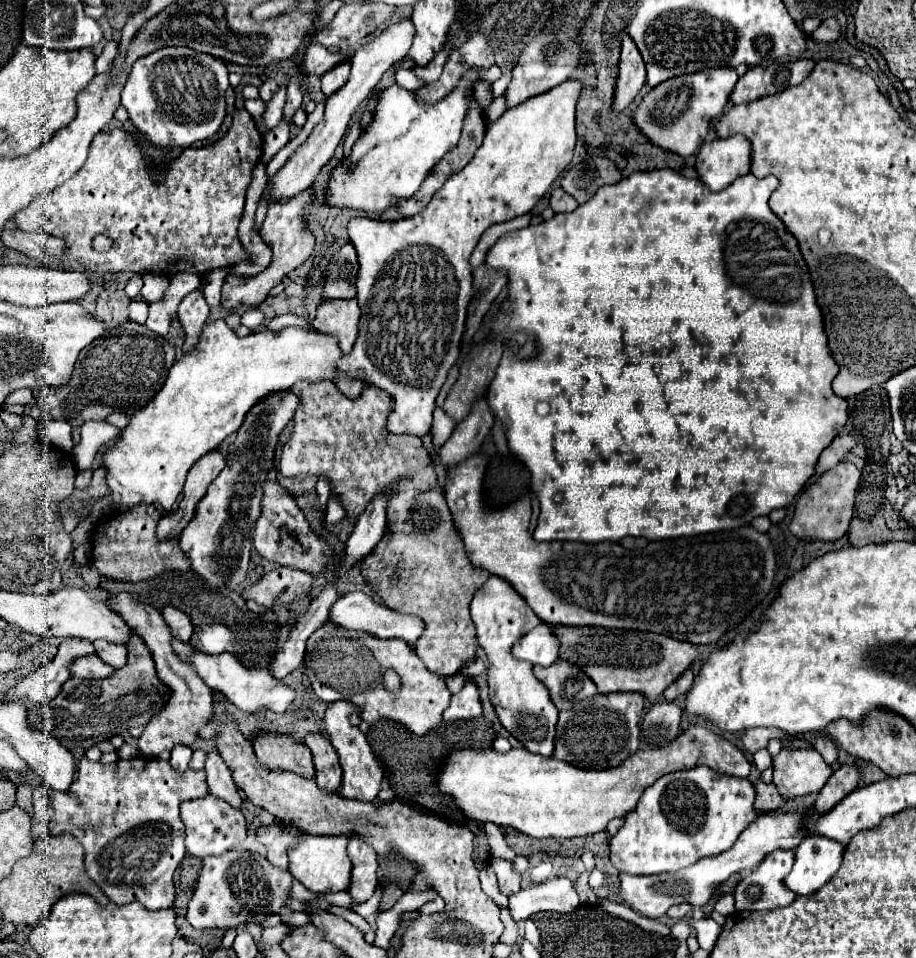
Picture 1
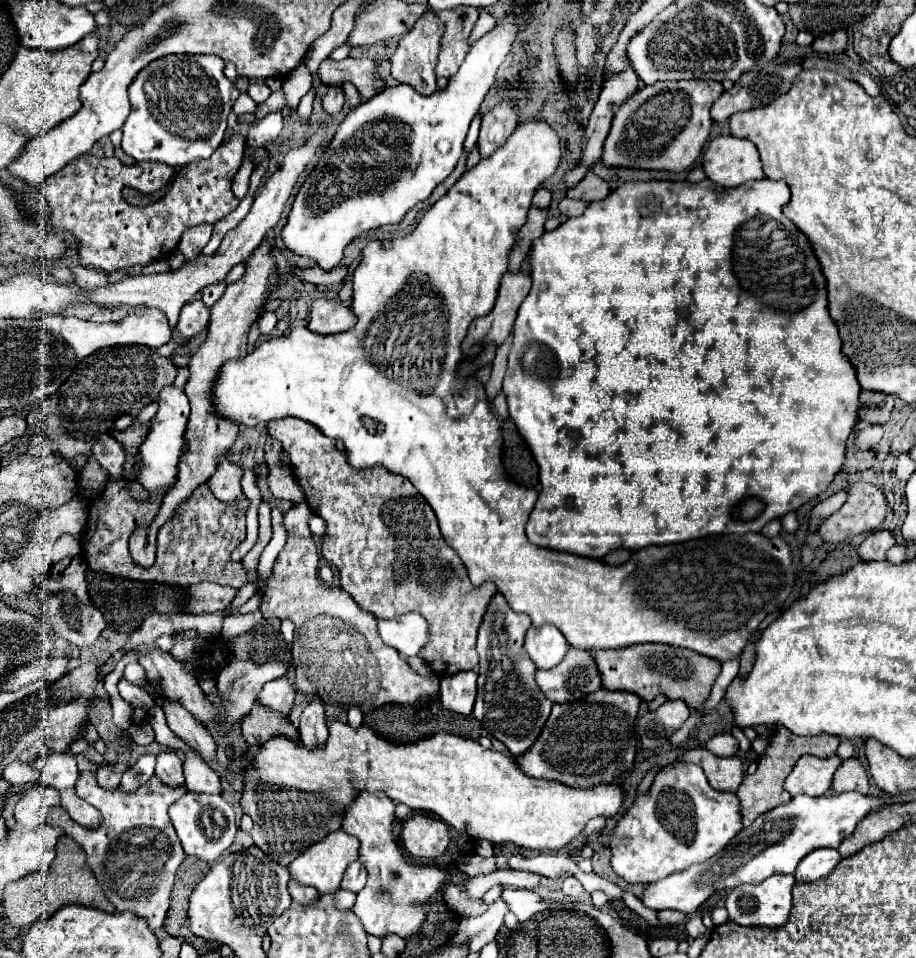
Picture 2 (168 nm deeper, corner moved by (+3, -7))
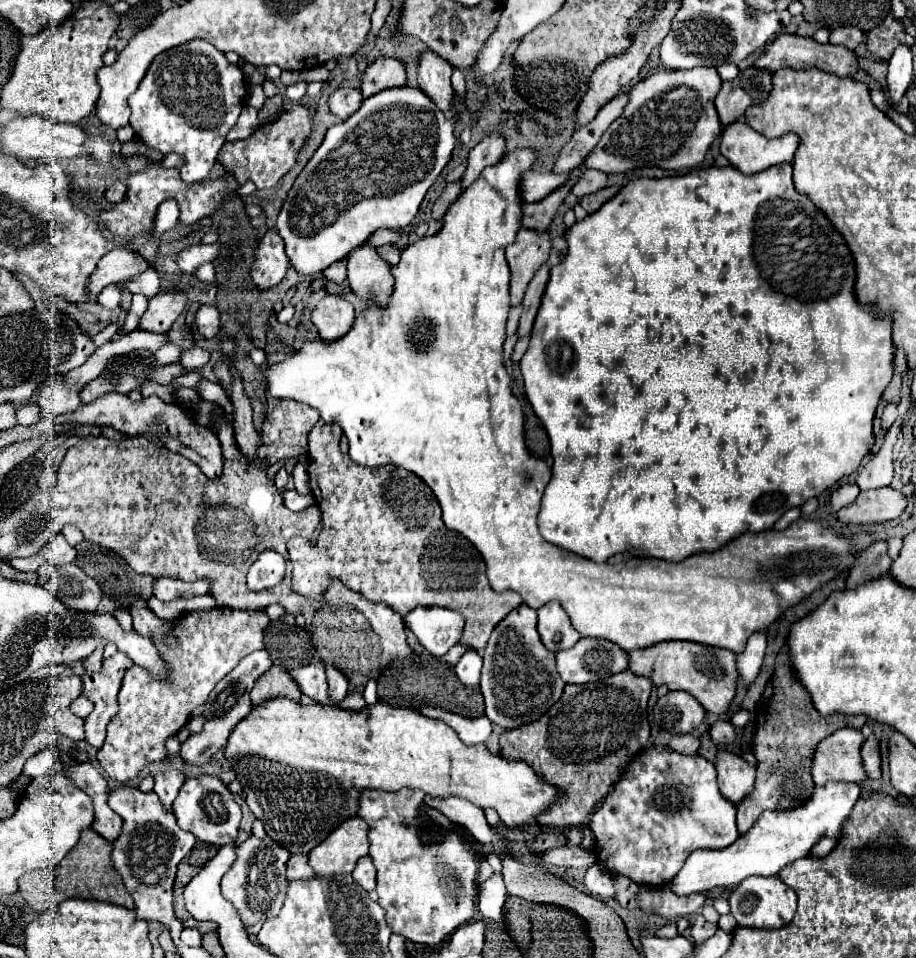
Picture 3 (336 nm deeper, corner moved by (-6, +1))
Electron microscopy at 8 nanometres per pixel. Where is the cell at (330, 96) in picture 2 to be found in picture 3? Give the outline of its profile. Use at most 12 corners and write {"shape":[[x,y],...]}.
{"shape":[[337,88],[329,110],[347,120],[361,106],[359,88]]}

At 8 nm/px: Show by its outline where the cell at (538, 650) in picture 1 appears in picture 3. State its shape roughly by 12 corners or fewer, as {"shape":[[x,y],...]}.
{"shape":[[559,602],[539,612],[537,630],[547,650],[571,648],[581,636]]}

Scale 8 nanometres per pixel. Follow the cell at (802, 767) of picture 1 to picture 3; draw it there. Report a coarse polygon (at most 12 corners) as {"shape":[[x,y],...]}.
{"shape":[[841,728],[813,754],[815,786],[867,780],[861,732]]}

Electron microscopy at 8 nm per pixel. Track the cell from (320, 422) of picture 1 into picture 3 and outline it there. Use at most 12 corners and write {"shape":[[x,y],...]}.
{"shape":[[307,436],[317,546],[287,542],[293,590],[339,578],[401,616],[465,616],[483,650],[523,602],[445,532],[421,478],[361,468]]}

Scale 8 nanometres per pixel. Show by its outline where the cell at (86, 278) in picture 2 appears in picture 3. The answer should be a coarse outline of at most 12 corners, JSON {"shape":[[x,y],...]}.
{"shape":[[153,268],[119,282],[117,288],[147,298],[159,292]]}

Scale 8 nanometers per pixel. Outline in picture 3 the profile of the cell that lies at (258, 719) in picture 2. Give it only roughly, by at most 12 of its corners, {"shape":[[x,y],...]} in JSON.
{"shape":[[273,666],[251,690],[253,706],[271,698],[301,702],[297,684]]}

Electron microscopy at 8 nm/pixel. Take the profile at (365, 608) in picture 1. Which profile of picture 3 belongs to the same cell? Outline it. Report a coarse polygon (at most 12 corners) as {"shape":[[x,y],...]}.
{"shape":[[413,608],[403,620],[431,656],[455,646],[459,612]]}

